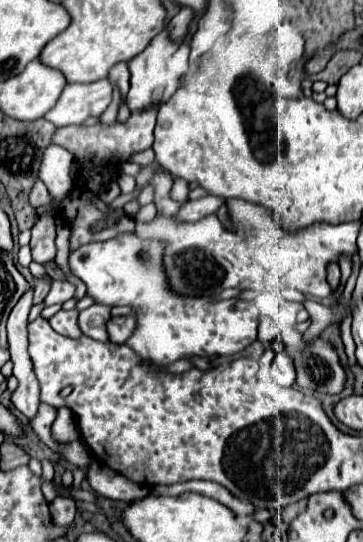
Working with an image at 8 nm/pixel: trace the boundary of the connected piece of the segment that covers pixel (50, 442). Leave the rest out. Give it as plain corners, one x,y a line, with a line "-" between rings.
40,403
40,409
38,409
36,417
30,421
30,427
34,429
34,433
40,437
40,441
44,445
48,445
54,453
60,455
60,443
54,441
52,431
50,431
54,419
56,419
56,409
50,407
50,405
46,405
46,403

